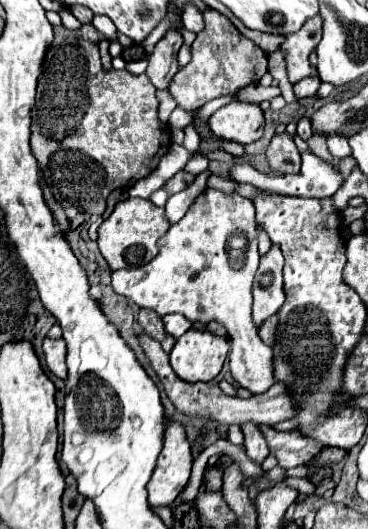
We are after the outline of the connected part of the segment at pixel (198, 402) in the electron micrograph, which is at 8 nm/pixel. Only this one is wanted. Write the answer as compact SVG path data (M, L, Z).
M140 334L138 336L138 342L144 350L144 354L148 356L150 360L150 366L154 368L154 372L158 374L160 382L164 384L164 390L168 394L168 398L172 400L172 404L176 406L176 410L180 410L182 414L186 414L188 418L210 418L210 420L216 420L224 426L230 426L230 424L246 424L246 422L254 422L254 424L278 424L282 420L288 420L290 416L294 416L294 406L292 406L292 400L290 396L286 394L284 386L282 384L274 384L270 390L266 390L264 394L256 394L256 396L250 396L250 398L236 398L236 396L226 396L220 386L216 382L208 382L208 384L188 384L184 380L180 380L172 368L170 368L170 362L168 362L168 354L162 350L162 346L152 340L150 336L146 334Z

